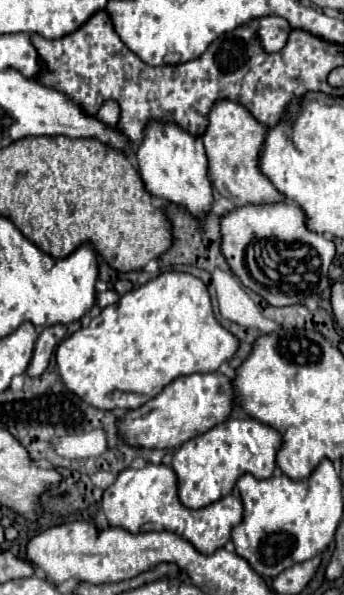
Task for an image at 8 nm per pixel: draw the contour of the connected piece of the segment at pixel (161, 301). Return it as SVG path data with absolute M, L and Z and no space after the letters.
M164 272L160 274L158 278L146 282L144 286L124 294L116 304L112 306L106 306L96 318L92 318L90 326L88 328L82 328L78 332L74 332L68 340L60 342L58 350L56 350L56 362L58 362L58 370L60 370L60 376L62 376L62 382L68 386L68 390L72 390L76 396L84 398L84 402L96 406L96 408L102 408L102 410L116 410L116 408L122 408L122 410L136 410L140 406L144 406L144 402L152 400L156 394L160 394L160 390L164 390L164 386L168 386L172 380L180 378L180 376L188 376L188 374L196 374L196 372L216 372L220 368L220 364L228 362L236 352L238 352L238 338L228 332L214 316L212 316L212 306L210 306L210 294L208 294L208 288L206 284L192 276L192 274L186 274L186 272Z

